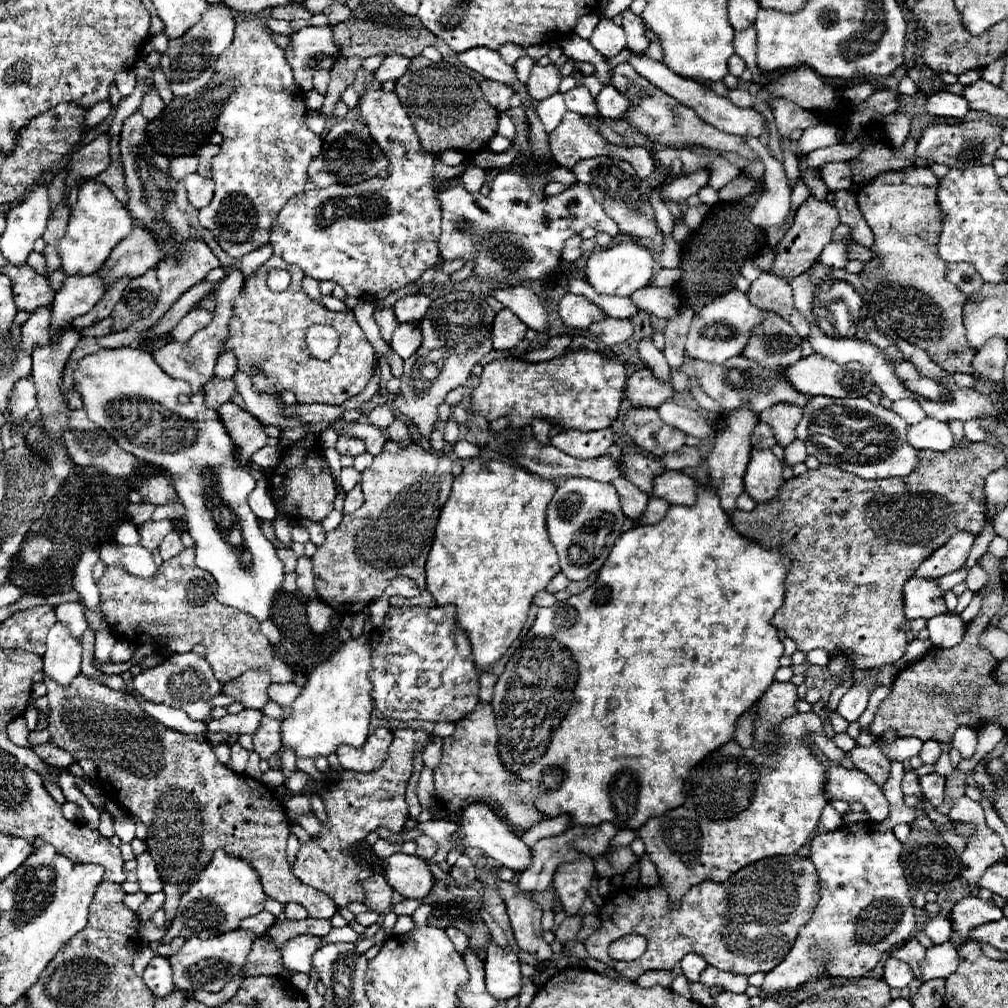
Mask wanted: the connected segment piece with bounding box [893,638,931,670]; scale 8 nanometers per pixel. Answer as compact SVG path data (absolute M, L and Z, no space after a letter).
M915 638L909 642L903 658L899 658L899 662L895 662L895 670L903 670L907 666L911 666L913 662L919 662L919 658L923 658L923 654L927 654L927 650L931 648L931 640L921 640L921 638Z

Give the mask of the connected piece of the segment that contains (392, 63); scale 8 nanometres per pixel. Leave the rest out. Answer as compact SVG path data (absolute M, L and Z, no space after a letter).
M387 56L385 60L383 60L383 64L375 70L375 78L379 80L379 82L387 82L387 80L399 80L405 72L407 72L407 68L409 68L409 58L405 58L405 56Z

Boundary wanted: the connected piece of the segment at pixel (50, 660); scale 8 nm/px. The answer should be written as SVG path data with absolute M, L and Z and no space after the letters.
M55 624L47 634L47 652L43 656L43 674L61 686L81 672L81 640L73 638L65 624Z

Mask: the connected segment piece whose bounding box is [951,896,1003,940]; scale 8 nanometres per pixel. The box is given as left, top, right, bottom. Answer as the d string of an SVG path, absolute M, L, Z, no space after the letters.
M977 896L959 900L951 912L953 930L961 940L967 940L973 928L999 918L1003 918L1003 910L997 908L991 900L981 900Z

